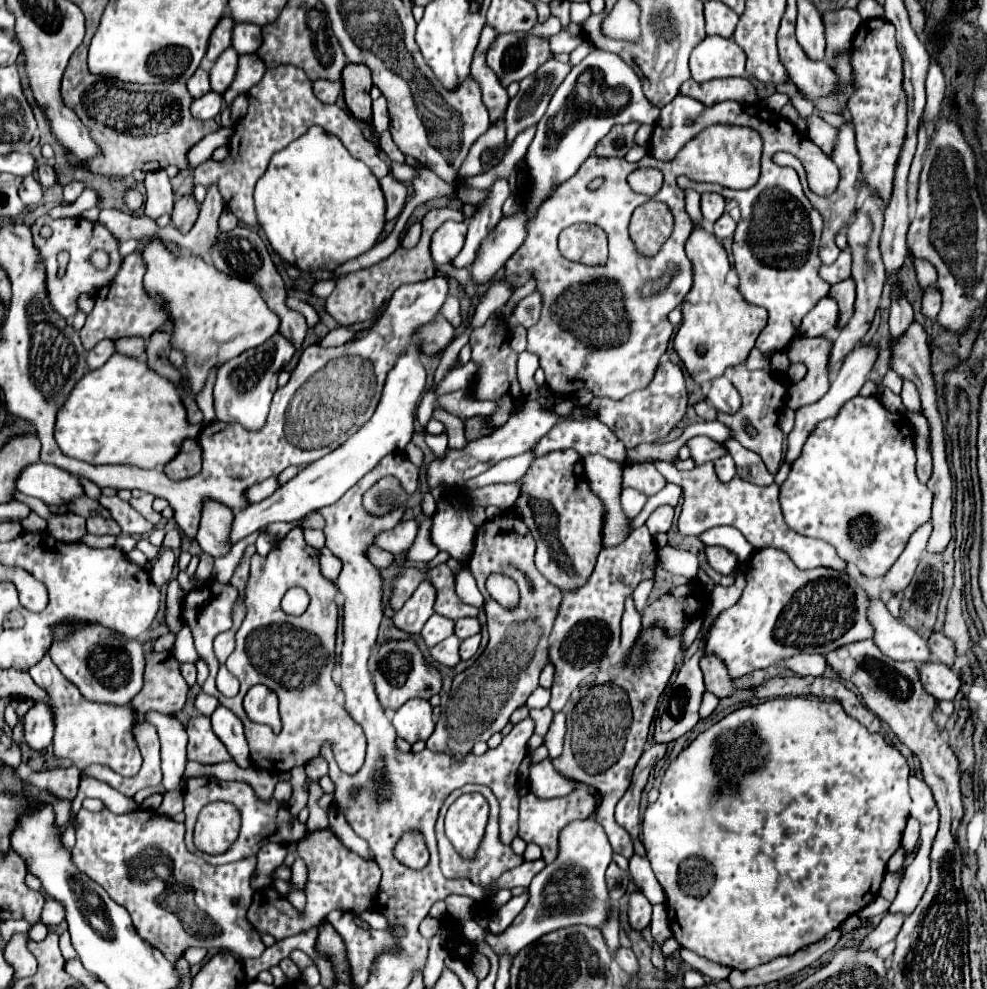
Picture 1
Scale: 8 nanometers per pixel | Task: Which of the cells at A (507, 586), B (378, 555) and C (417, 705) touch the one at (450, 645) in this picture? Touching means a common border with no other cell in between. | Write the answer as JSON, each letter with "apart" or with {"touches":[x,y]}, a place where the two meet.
{"A":"apart","B":"apart","C":"apart"}

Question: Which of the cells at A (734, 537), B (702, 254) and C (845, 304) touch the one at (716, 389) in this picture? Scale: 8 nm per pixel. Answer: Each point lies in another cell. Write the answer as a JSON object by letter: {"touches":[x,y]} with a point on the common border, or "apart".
{"A":"apart","B":{"touches":[715,378]},"C":"apart"}

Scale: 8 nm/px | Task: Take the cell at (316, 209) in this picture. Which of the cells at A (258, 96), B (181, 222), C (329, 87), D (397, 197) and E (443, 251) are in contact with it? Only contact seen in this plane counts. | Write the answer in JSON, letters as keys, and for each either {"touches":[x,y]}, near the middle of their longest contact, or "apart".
{"A":{"touches":[294,140]},"B":"apart","C":"apart","D":{"touches":[384,199]},"E":"apart"}

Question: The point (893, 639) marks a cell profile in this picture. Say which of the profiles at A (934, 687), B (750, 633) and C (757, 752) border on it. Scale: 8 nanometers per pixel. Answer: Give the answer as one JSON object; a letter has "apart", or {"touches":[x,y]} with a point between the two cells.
{"A":{"touches":[926,661]},"B":{"touches":[866,618]},"C":"apart"}

